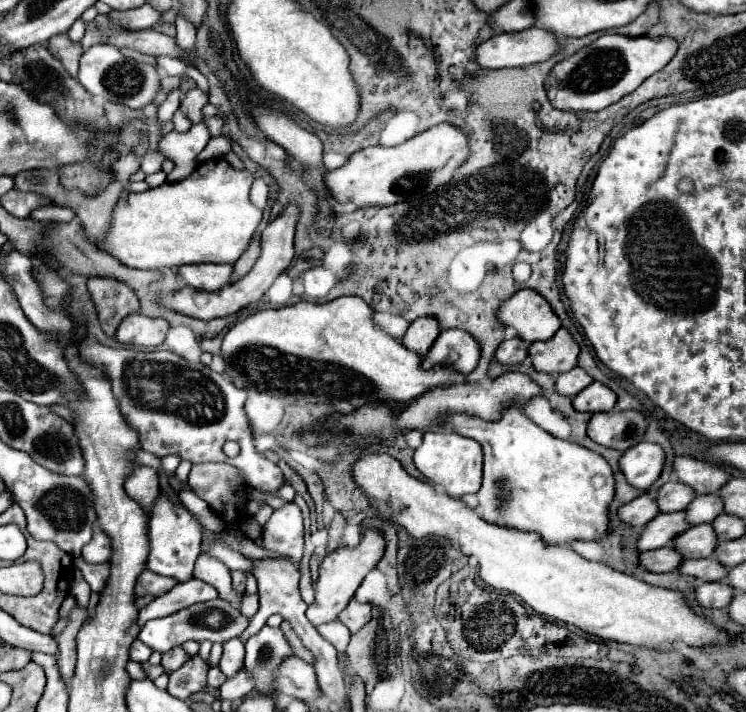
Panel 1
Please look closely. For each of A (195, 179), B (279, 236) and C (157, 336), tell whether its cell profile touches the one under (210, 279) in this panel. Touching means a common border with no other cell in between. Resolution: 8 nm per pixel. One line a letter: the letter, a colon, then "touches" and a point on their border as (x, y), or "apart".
A: touches (205, 262)
B: touches (206, 290)
C: apart

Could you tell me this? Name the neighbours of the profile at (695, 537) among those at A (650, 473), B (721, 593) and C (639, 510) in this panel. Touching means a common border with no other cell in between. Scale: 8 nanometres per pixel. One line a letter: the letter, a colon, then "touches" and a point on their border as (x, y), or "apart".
A: apart
B: apart
C: apart

